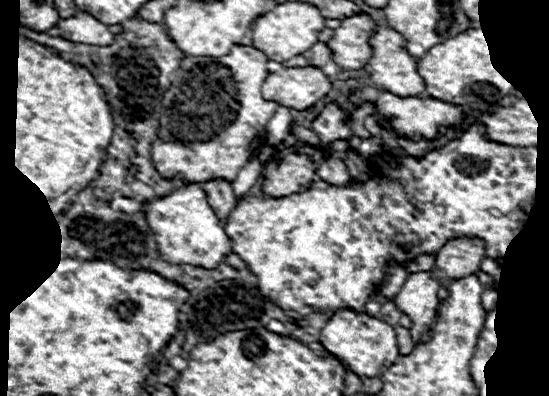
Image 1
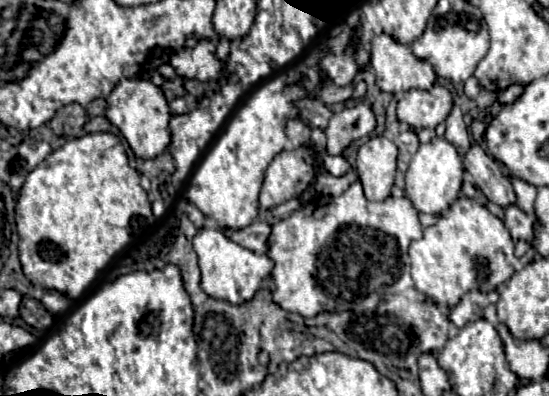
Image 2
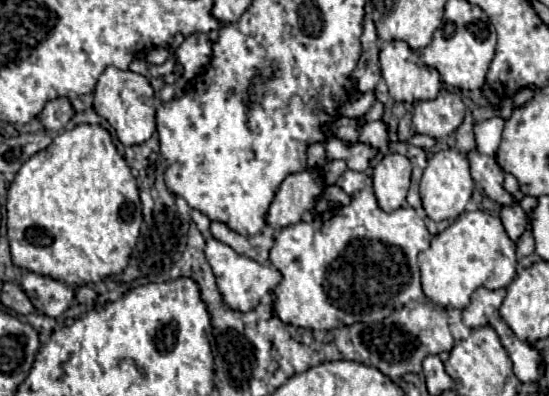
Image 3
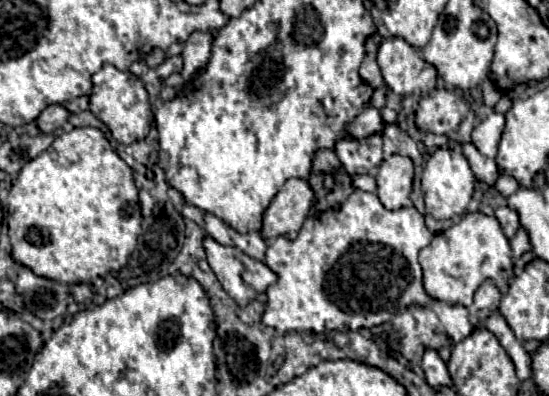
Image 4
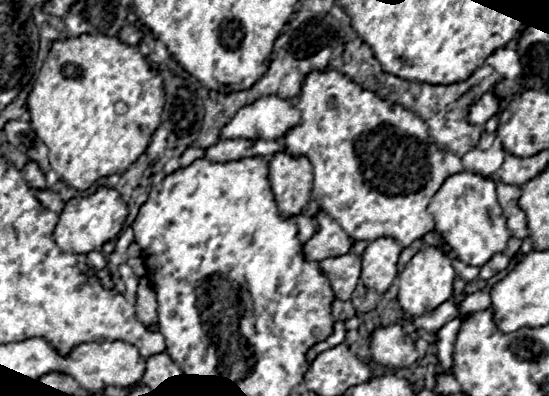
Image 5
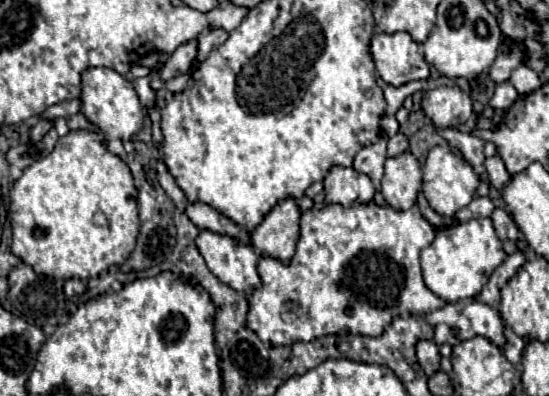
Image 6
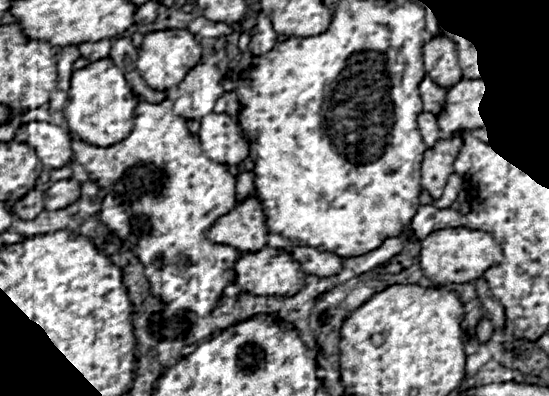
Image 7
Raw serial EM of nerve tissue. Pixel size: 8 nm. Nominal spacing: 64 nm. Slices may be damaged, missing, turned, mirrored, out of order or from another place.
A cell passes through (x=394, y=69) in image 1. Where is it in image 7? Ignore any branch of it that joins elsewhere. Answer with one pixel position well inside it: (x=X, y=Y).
(x=297, y=10)

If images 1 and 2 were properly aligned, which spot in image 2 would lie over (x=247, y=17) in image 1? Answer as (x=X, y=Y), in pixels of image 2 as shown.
(x=448, y=222)

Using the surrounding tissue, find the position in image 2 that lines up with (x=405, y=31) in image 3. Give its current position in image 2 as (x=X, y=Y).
(x=395, y=19)

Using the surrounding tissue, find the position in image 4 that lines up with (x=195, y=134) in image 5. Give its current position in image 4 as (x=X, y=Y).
(x=177, y=226)

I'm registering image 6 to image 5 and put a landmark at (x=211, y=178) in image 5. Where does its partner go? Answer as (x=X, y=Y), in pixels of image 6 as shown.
(x=209, y=191)

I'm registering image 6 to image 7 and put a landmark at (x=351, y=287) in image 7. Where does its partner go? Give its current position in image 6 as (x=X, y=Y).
(x=157, y=203)

